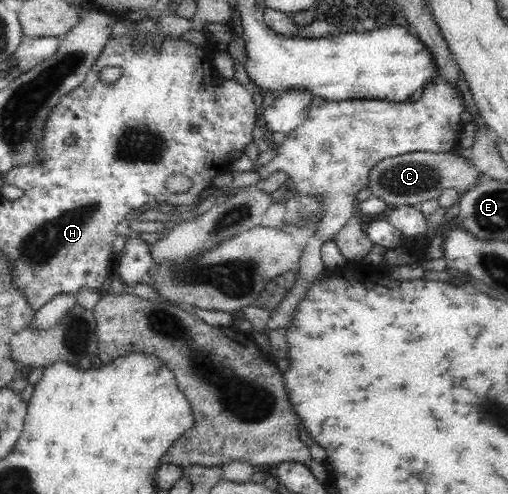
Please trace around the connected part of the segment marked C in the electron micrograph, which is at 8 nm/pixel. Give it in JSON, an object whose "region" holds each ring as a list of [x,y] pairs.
{"region":[[[455,151],[447,153],[404,153],[400,156],[387,157],[369,169],[365,189],[370,195],[378,197],[385,205],[418,207],[422,201],[438,198],[443,191],[454,187],[464,193],[477,185],[480,173],[472,162],[465,160]]]}

